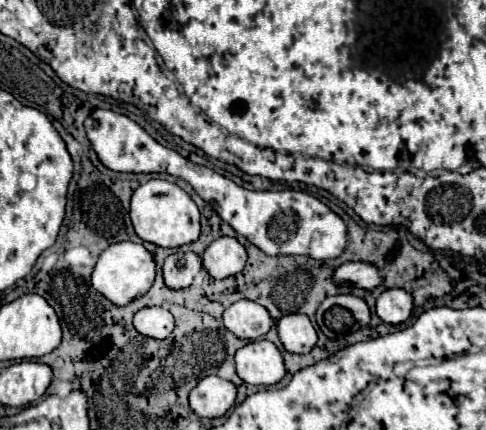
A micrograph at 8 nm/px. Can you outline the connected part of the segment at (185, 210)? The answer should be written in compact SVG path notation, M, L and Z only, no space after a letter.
M152 178L142 184L130 200L130 220L134 224L136 234L162 248L178 248L182 244L190 244L200 236L200 210L194 200L174 182L164 178Z

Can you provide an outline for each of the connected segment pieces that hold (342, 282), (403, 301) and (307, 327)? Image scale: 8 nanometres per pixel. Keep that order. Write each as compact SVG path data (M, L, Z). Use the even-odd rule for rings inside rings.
M346 262L334 274L334 282L338 286L358 286L364 290L378 288L382 280L384 278L380 276L380 270L368 262Z
M384 290L376 302L376 312L386 324L402 324L412 314L414 300L406 290Z
M286 314L278 322L278 336L288 352L306 354L316 346L316 330L306 314Z

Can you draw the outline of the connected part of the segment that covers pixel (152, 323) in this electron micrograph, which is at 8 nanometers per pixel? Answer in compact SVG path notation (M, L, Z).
M148 306L136 312L134 316L134 328L154 340L164 340L174 330L174 318L172 314L162 306Z

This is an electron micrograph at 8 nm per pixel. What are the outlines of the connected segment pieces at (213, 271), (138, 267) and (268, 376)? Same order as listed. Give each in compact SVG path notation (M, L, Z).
M230 236L214 240L202 254L204 268L210 272L212 278L218 280L238 274L246 266L246 260L248 260L246 248L236 238Z
M118 242L108 246L96 262L96 268L92 272L92 286L104 294L110 302L116 306L126 306L128 302L140 298L150 290L156 278L156 262L154 256L142 246L134 242Z
M254 340L236 352L236 374L254 386L272 386L284 378L284 360L270 340Z

